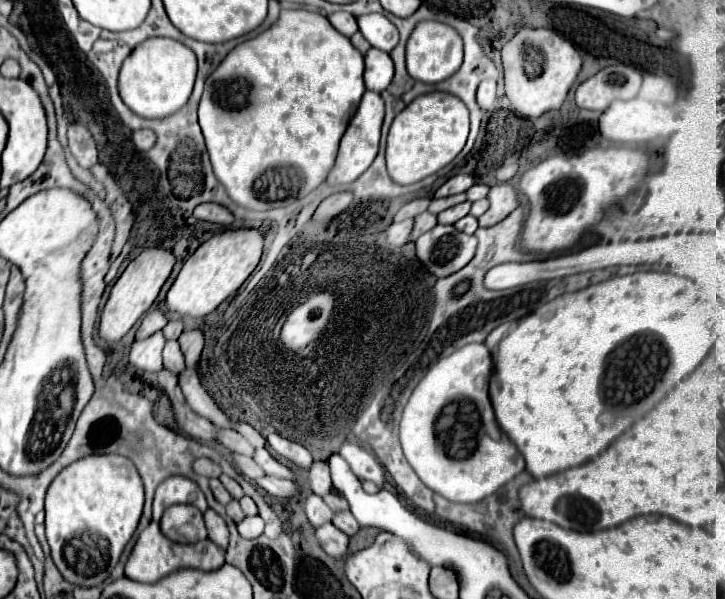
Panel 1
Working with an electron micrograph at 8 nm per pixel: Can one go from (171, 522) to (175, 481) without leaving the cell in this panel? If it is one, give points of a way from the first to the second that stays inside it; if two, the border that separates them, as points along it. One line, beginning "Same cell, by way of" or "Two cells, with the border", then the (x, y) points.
Two cells, with the border (159, 522), (161, 520), (162, 514), (164, 513), (164, 510), (166, 510), (168, 506), (173, 506), (176, 504), (194, 505), (203, 513)

